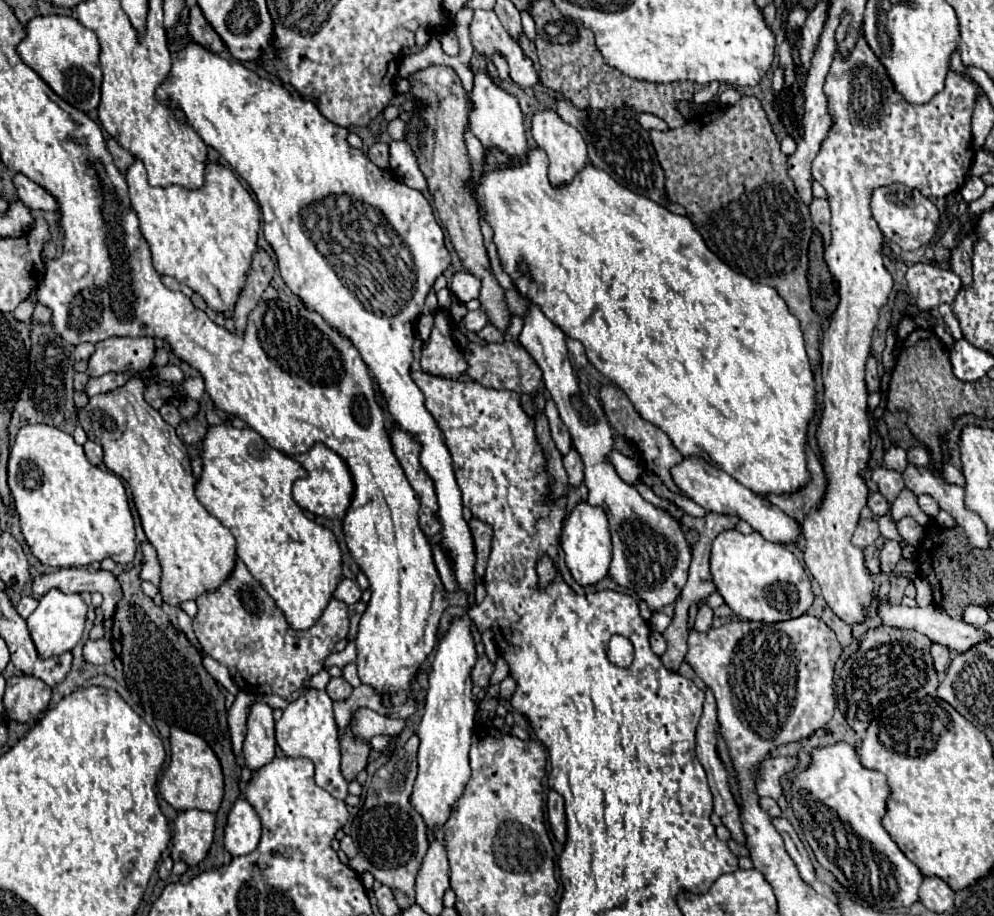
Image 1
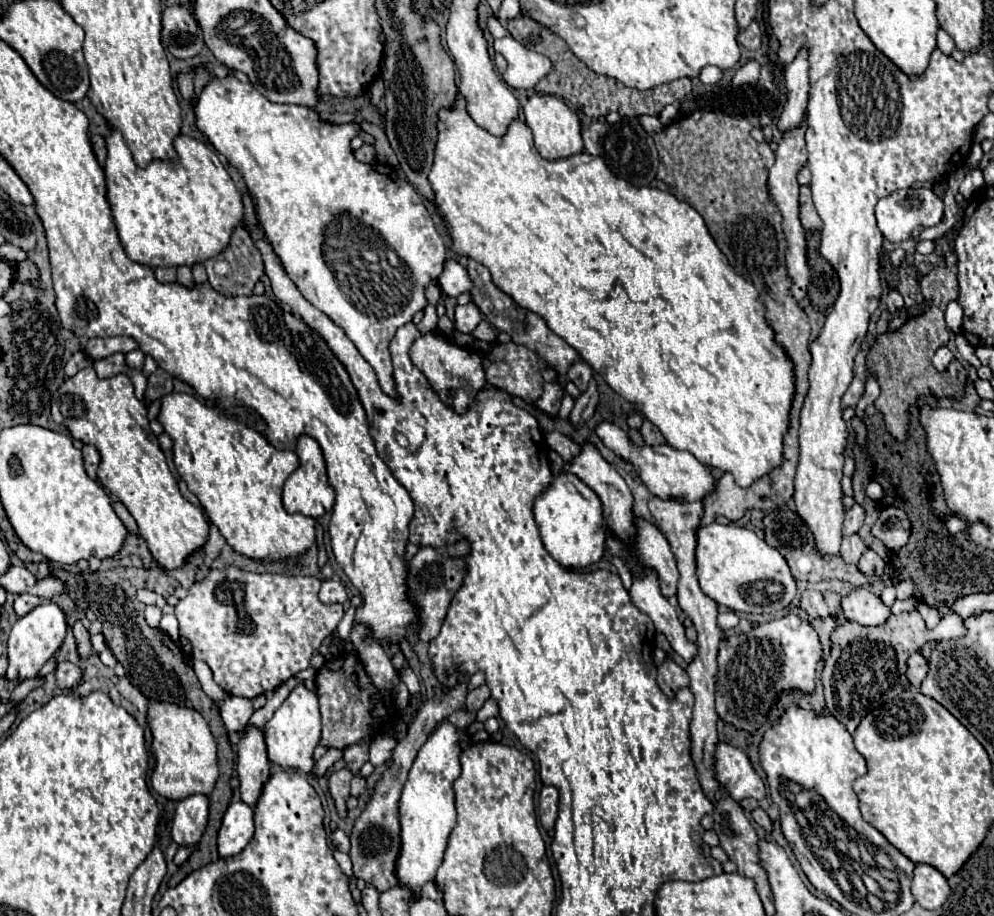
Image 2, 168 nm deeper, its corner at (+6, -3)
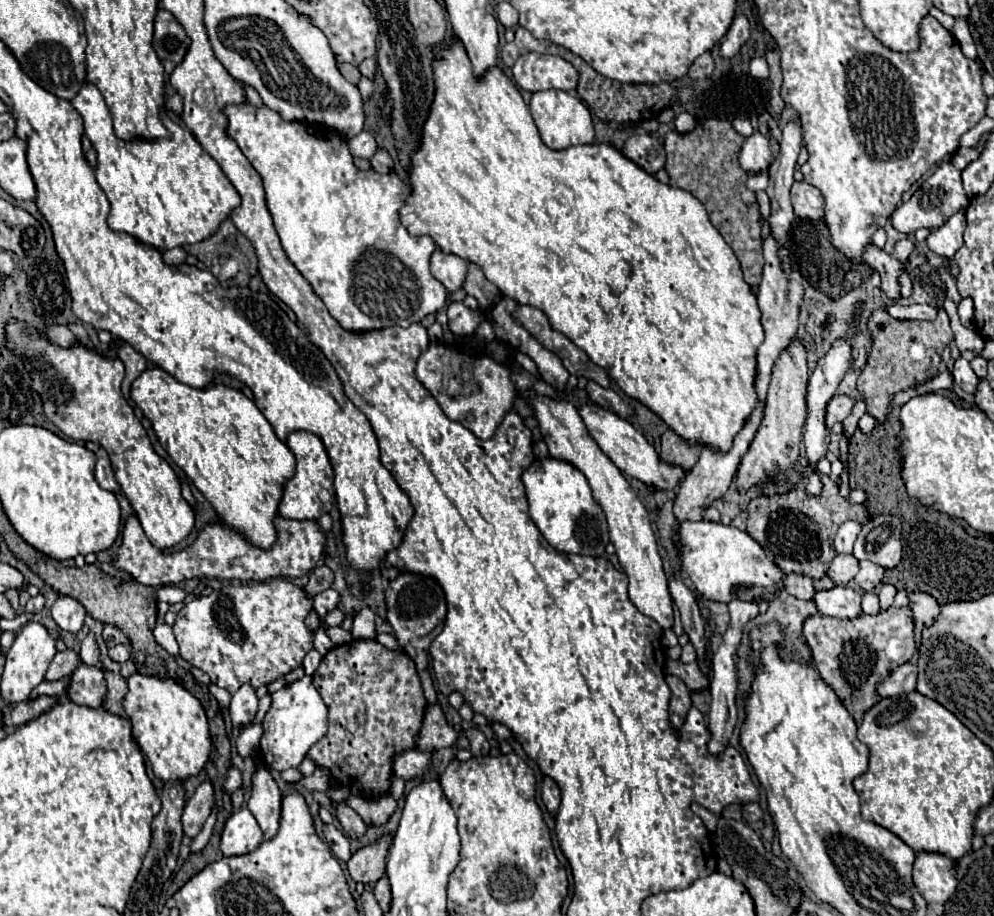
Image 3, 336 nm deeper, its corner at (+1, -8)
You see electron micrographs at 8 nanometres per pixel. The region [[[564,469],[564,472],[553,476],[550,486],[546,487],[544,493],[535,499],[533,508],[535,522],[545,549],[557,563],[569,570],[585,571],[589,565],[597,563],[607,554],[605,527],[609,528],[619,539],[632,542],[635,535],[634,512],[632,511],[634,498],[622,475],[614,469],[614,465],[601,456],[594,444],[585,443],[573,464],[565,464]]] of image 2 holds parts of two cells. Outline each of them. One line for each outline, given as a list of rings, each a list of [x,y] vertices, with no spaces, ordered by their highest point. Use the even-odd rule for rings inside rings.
[[[585,443],[583,450],[576,457],[573,464],[565,464],[564,472],[569,472],[585,482],[593,492],[597,493],[601,504],[603,504],[603,517],[605,520],[605,527],[609,528],[619,539],[623,541],[632,542],[635,535],[635,526],[633,525],[634,506],[631,491],[627,482],[623,480],[622,475],[614,469],[614,465],[610,464],[601,456],[600,451],[594,444]]]
[[[569,472],[555,474],[550,486],[535,499],[533,511],[545,549],[562,567],[585,571],[607,554],[603,504],[577,476]]]

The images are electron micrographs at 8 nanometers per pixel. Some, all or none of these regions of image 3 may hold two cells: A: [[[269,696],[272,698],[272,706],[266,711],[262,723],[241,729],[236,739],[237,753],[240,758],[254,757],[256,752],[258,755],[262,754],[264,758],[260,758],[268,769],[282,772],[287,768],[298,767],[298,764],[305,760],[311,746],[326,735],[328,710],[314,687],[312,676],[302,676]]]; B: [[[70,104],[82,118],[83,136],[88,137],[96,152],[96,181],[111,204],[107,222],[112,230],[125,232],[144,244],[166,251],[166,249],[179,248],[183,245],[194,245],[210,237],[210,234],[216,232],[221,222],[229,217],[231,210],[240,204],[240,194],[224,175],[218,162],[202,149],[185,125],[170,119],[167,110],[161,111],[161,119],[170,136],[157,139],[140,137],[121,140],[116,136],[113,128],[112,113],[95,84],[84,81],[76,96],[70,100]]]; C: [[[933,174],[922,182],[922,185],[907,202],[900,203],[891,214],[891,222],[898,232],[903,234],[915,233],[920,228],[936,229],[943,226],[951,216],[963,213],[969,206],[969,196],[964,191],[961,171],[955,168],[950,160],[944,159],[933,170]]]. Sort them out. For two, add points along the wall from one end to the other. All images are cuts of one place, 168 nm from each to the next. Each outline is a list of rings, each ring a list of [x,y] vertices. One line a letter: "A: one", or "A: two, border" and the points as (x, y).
A: two, border (261, 723), (262, 733), (259, 738), (257, 752)
B: one
C: one

